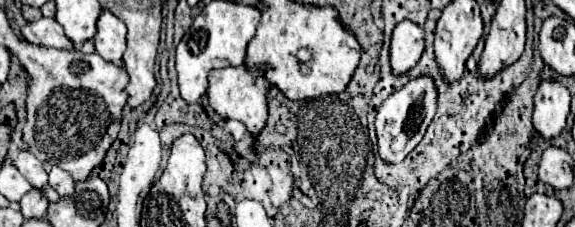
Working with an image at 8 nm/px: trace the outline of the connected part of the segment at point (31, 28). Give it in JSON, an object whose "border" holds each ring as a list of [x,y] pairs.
{"border":[[[42,17],[40,21],[28,23],[22,29],[22,35],[32,45],[44,45],[44,47],[54,47],[54,49],[74,49],[72,41],[68,41],[62,25],[56,19]]]}

